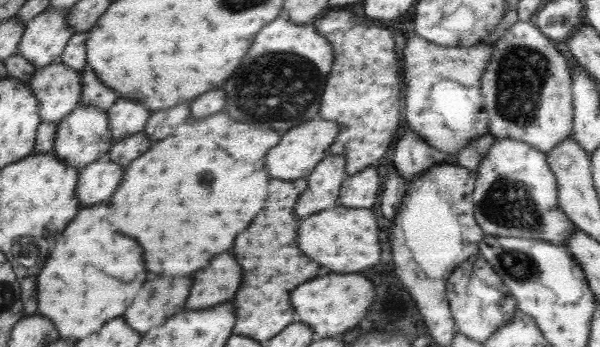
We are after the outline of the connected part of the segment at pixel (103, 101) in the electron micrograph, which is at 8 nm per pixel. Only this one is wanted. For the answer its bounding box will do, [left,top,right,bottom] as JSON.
[81,65,117,111]

